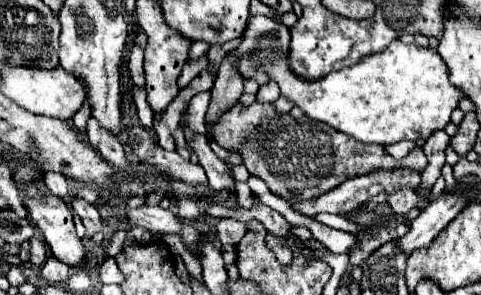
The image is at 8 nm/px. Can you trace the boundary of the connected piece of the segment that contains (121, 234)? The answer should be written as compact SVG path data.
M118 231L111 239L103 243L103 248L109 257L115 257L123 248L126 239L125 231Z

